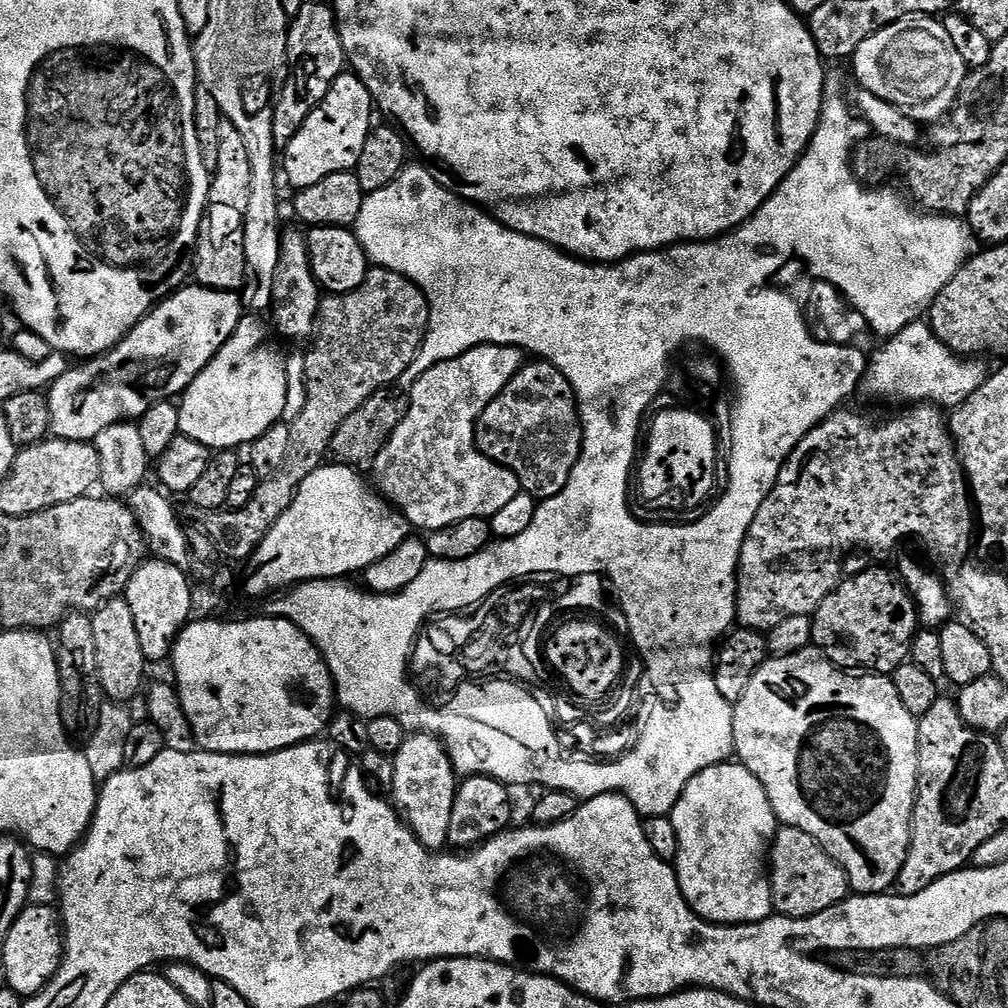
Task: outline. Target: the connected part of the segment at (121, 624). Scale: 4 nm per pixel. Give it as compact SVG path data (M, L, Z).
M117 598L106 602L91 613L91 617L98 653L100 688L109 701L131 702L144 684L146 661L142 654L142 642L138 642L138 629L134 627L134 614L130 614L128 601Z

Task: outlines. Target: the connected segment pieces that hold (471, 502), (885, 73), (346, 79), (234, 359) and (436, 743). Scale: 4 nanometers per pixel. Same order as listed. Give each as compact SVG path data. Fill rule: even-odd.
M483 344L466 350L458 358L430 366L426 374L417 378L416 385L410 390L406 418L402 418L398 430L394 430L390 442L382 454L378 454L374 465L375 483L380 495L406 517L413 529L424 528L423 531L429 533L442 530L442 526L462 522L462 518L491 518L522 492L518 478L509 468L503 468L480 453L476 444L476 423L482 410L490 406L492 399L525 363L526 353L522 348Z
M909 16L907 20L899 20L882 30L878 30L850 57L850 65L856 71L856 84L870 90L878 98L898 106L917 122L939 122L952 111L960 96L960 87L969 74L962 54L950 42L950 34L942 27L941 21L934 16Z
M351 70L340 73L330 86L326 98L312 111L310 118L302 122L302 130L282 150L282 176L288 179L292 190L314 186L330 174L353 171L362 158L362 146L374 127L372 121L374 101L370 90Z
M245 314L240 317L240 325L234 334L218 350L216 357L205 366L194 378L194 382L179 401L180 435L194 438L194 442L202 442L202 446L213 450L240 450L251 445L253 441L266 434L275 424L281 423L286 410L286 394L288 393L289 365L284 365L276 344L272 341L273 329L260 314Z
M413 732L405 735L402 746L393 760L393 784L390 800L400 819L429 850L440 850L448 844L450 814L458 787L458 773L448 757L443 740L430 732ZM443 846L443 847L442 847Z

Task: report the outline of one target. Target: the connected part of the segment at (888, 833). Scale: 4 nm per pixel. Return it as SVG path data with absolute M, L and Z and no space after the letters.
M809 646L789 656L772 656L766 659L750 678L741 700L734 704L732 717L735 755L739 763L748 768L750 774L758 778L758 782L762 782L762 790L766 790L766 798L770 798L770 806L777 821L790 828L806 830L810 838L817 840L822 850L826 850L826 854L830 854L830 858L834 858L834 862L842 866L842 870L848 876L849 889L853 893L861 896L887 893L895 885L898 874L906 862L918 782L918 720L910 714L910 710L906 710L906 706L902 706L902 698L898 698L898 690L894 690L892 679L884 674L853 674L831 664L819 648Z

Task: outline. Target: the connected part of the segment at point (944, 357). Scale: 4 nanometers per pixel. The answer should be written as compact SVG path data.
M917 322L906 326L902 333L904 340L904 368L891 372L884 360L869 359L868 368L864 371L862 392L868 396L881 396L884 400L904 400L912 406L931 402L944 410L955 410L964 403L964 399L986 379L986 371L979 364L979 359L965 358L951 352L949 348L932 332L931 324Z

